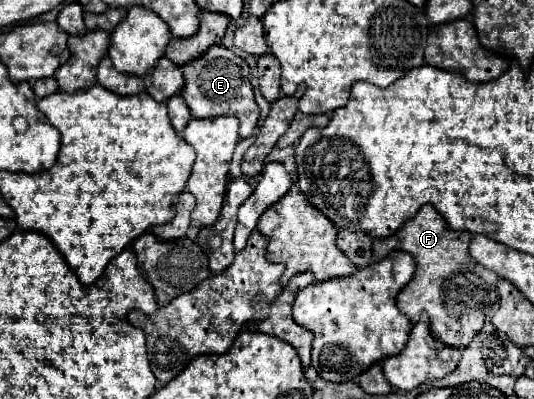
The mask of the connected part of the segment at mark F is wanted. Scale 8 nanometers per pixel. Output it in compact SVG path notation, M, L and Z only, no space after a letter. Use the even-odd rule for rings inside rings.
M429 204L421 206L421 210L409 218L395 234L391 234L389 238L379 238L373 242L373 260L377 262L379 258L383 258L385 254L391 252L391 248L403 248L405 252L411 252L411 256L415 256L417 260L417 270L413 280L399 292L397 296L397 308L407 314L411 318L411 322L419 320L419 314L425 310L429 314L429 328L433 332L433 336L437 340L443 340L443 344L449 346L467 346L471 342L471 338L483 328L485 322L485 308L497 302L497 280L499 276L487 268L483 268L481 264L477 264L471 256L469 256L469 242L471 242L471 234L467 230L451 230L445 222L443 216L439 216Z

